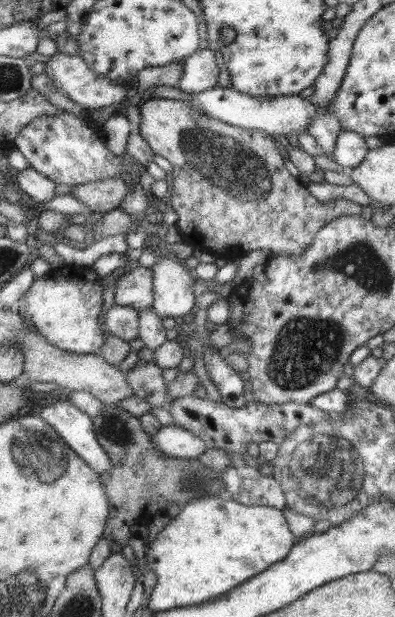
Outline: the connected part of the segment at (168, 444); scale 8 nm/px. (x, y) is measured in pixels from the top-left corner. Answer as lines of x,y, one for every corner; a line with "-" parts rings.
174,424
161,426
151,441
162,454
172,458
197,458
206,450
199,438

